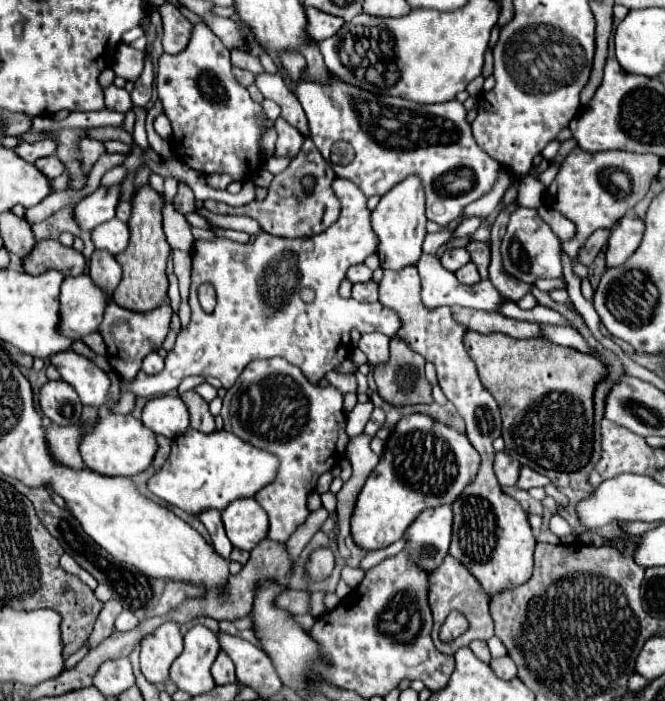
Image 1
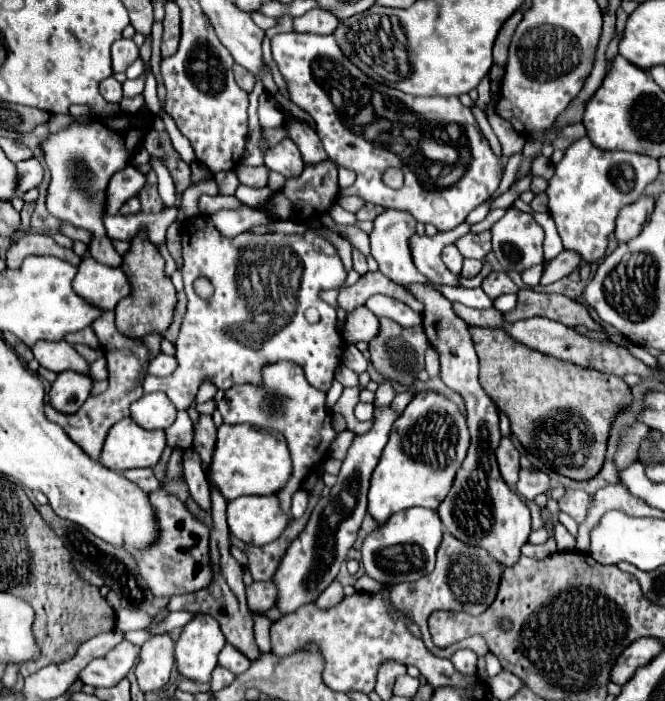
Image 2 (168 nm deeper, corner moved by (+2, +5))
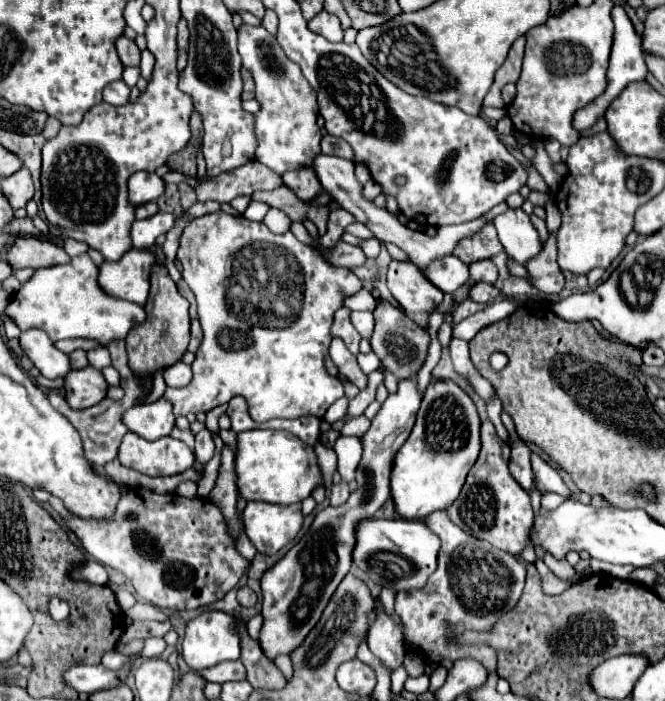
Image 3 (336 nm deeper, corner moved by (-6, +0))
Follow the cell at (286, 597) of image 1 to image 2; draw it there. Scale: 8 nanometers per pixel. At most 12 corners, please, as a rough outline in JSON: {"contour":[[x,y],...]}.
{"contour":[[252,582],[246,598],[252,612],[264,612],[276,604],[272,582]]}

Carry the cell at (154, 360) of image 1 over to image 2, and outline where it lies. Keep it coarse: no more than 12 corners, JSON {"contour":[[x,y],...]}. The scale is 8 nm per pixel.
{"contour":[[156,356],[148,366],[152,376],[168,376],[176,370],[176,358]]}

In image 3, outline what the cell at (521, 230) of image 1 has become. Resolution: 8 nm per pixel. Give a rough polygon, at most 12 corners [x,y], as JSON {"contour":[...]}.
{"contour":[[522,209],[494,219],[512,261],[526,265],[542,251],[540,235]]}

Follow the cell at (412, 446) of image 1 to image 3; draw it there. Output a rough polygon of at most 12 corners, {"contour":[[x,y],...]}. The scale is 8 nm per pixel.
{"contour":[[430,381],[390,473],[394,511],[448,509],[480,453],[480,417]]}

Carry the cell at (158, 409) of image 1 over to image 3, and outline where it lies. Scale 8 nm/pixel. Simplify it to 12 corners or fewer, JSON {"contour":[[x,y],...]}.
{"contour":[[164,397],[128,409],[124,425],[148,441],[170,435],[176,425]]}

